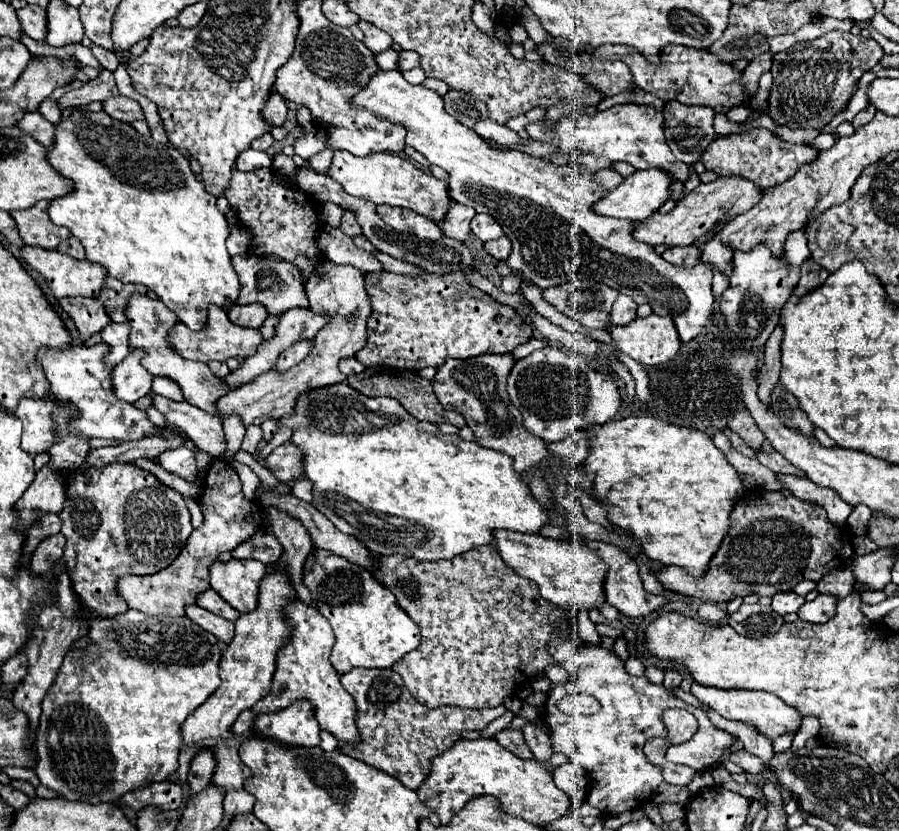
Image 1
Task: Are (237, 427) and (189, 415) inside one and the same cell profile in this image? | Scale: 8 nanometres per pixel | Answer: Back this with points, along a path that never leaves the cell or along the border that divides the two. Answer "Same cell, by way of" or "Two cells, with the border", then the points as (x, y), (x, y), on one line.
Two cells, with the border (221, 459), (225, 451), (225, 437), (223, 432), (222, 421)

